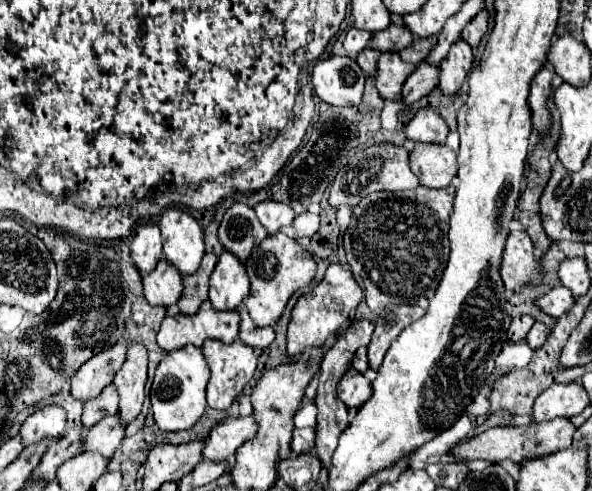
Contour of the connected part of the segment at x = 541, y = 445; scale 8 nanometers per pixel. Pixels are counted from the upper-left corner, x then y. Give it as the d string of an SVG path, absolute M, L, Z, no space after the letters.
M554 418L552 422L534 422L530 426L500 426L486 430L478 434L476 438L470 438L468 442L462 442L454 446L452 456L458 460L488 460L488 462L502 462L502 460L512 460L516 464L522 464L524 460L534 460L542 458L548 454L554 454L558 450L564 450L572 444L572 434L576 432L576 426L568 418Z

